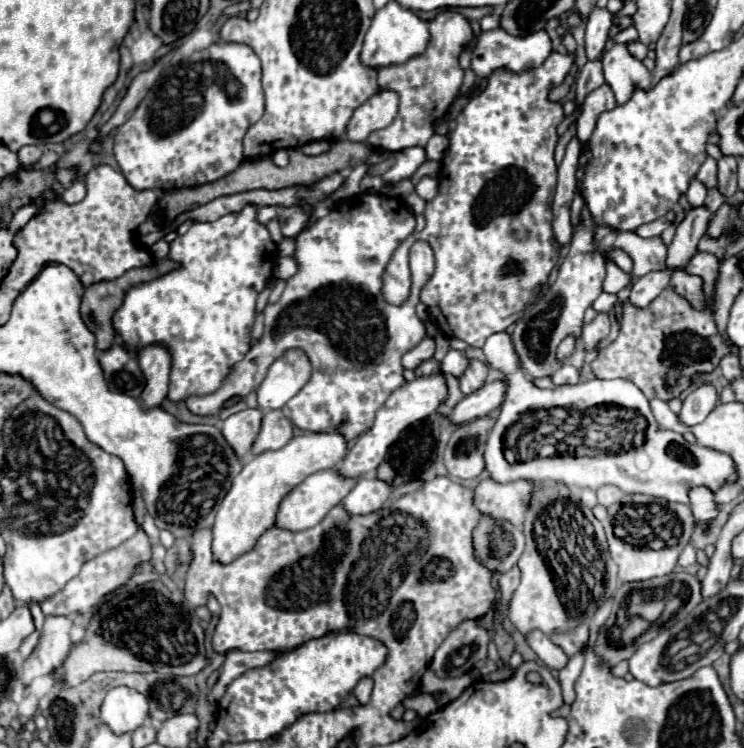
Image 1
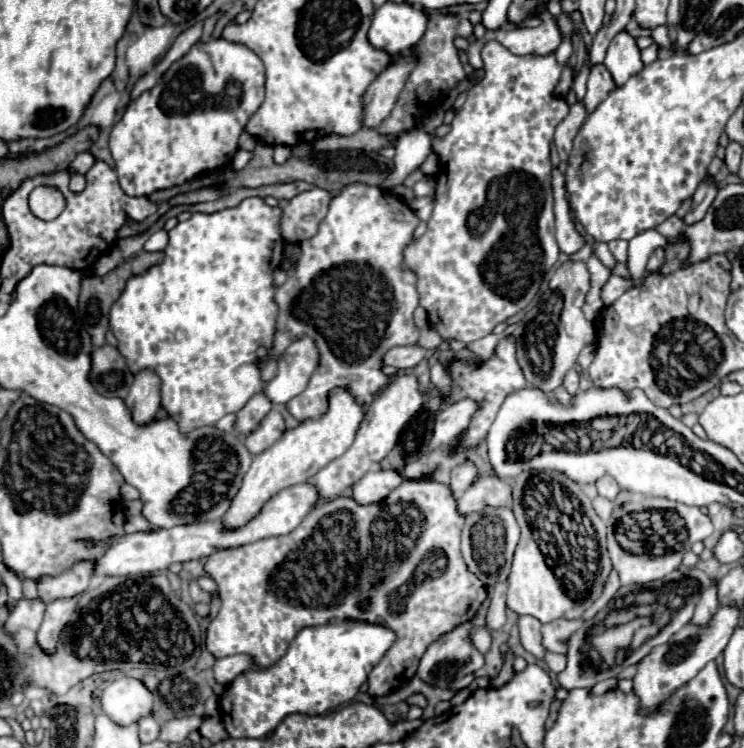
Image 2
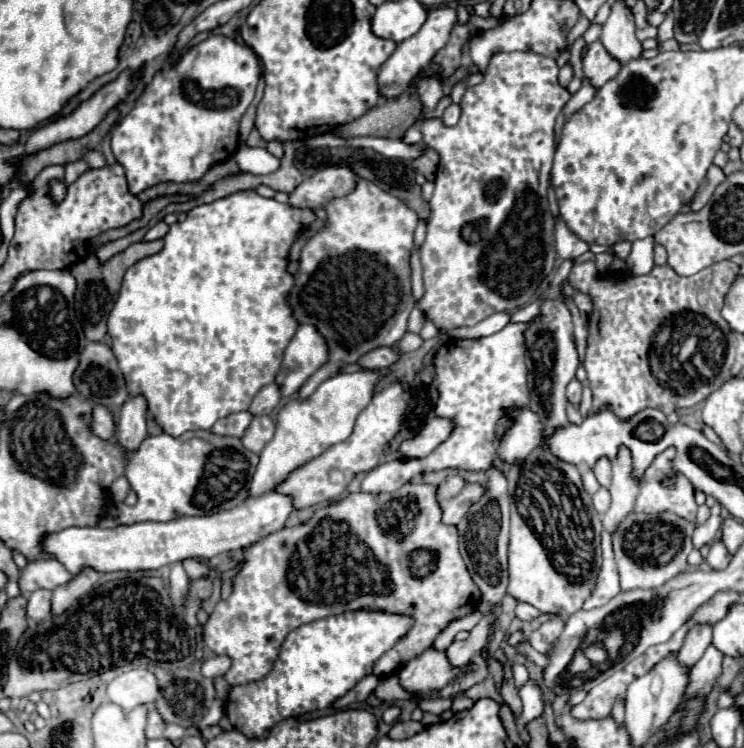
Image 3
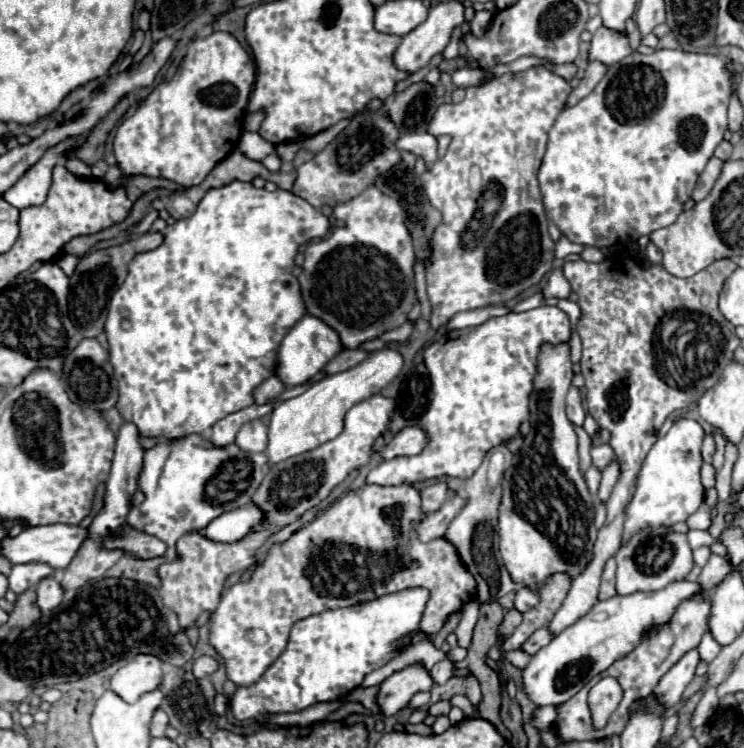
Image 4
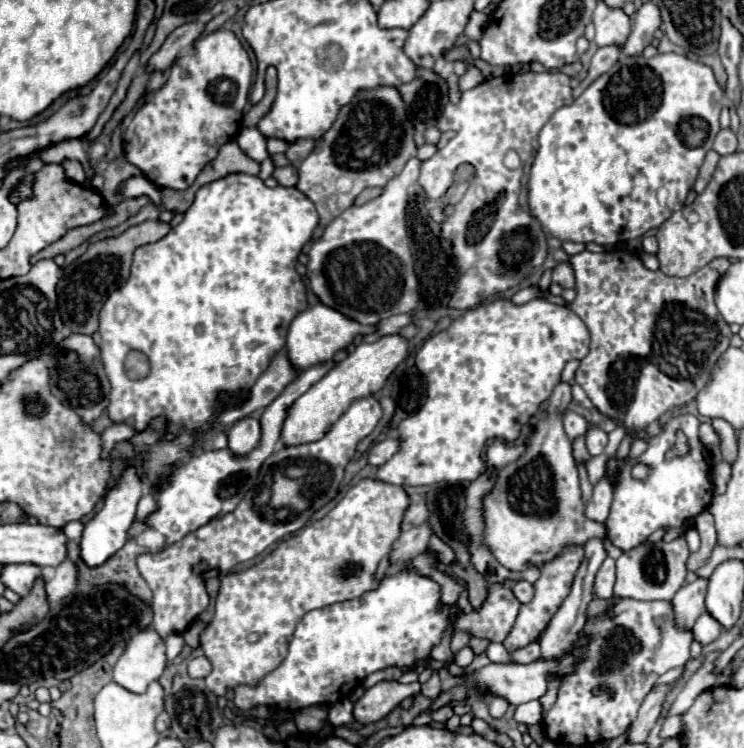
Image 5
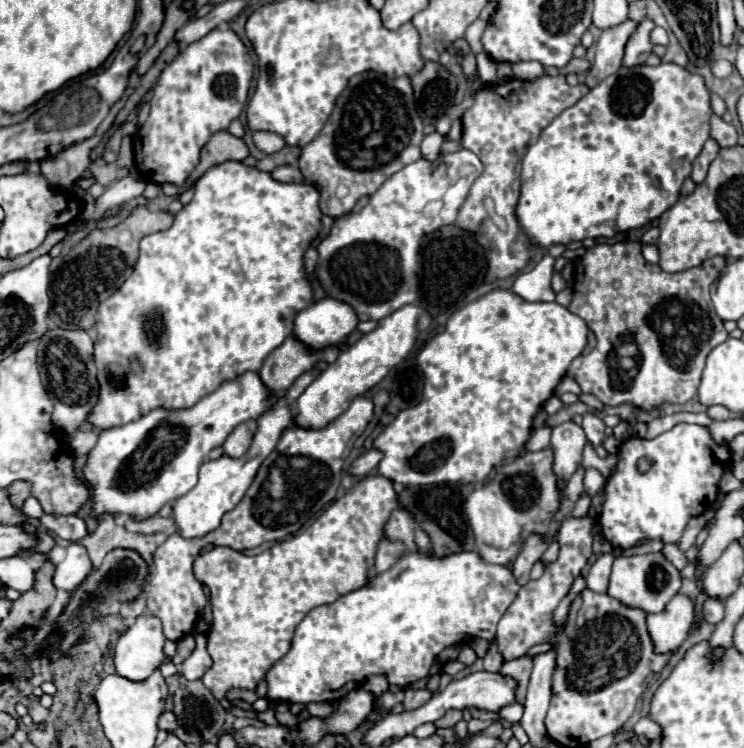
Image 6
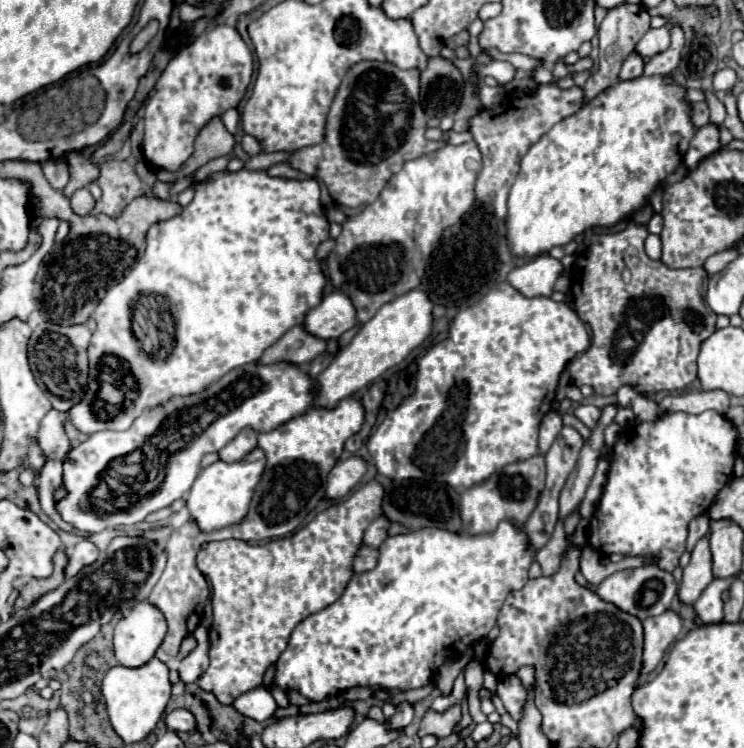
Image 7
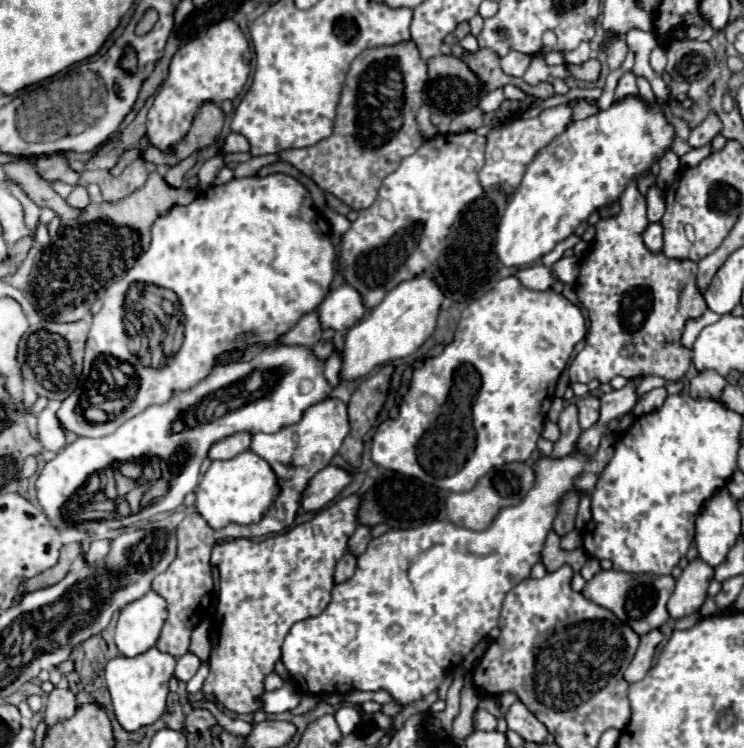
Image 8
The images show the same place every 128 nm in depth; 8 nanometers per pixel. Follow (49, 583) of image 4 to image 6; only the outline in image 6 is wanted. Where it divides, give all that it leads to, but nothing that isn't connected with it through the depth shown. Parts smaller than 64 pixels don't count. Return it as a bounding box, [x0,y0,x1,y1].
[49,544,92,592]

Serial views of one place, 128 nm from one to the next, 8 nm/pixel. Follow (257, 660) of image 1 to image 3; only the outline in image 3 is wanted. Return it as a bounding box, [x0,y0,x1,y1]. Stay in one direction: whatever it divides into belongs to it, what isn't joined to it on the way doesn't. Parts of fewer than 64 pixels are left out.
[202,656,230,678]

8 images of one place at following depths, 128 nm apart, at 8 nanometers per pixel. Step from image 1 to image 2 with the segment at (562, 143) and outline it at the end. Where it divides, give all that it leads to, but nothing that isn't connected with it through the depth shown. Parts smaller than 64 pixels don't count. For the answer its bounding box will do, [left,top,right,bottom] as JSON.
[552,167,586,254]

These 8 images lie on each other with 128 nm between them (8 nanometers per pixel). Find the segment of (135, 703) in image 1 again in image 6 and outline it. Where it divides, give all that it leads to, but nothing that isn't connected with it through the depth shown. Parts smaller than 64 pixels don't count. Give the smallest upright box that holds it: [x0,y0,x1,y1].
[116,616,164,680]

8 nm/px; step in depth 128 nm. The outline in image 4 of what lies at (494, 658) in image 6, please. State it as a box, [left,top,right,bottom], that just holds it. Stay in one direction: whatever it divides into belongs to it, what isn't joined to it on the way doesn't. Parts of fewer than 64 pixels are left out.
[504,650,530,668]

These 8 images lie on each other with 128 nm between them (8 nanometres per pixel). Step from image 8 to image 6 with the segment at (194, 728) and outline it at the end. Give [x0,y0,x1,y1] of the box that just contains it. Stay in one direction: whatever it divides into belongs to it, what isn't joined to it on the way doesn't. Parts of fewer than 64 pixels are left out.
[158,712,178,732]

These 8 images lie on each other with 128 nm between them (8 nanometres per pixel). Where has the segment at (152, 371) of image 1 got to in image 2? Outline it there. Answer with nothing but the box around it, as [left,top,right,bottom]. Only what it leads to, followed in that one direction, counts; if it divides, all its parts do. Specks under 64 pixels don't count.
[124,370,160,424]

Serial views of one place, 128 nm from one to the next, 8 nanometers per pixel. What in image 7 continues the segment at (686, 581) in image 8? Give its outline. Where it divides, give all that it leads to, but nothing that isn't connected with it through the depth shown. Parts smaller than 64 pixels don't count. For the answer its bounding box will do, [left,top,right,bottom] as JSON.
[678,536,714,604]

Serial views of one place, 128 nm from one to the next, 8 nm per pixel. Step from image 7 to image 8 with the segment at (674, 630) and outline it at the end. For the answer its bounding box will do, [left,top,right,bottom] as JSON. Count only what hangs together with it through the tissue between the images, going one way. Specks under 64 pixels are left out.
[624,630,662,684]

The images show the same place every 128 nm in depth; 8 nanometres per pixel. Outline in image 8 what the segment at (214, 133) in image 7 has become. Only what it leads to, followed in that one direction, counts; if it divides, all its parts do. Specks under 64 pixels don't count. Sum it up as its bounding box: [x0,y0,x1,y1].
[112,104,224,170]

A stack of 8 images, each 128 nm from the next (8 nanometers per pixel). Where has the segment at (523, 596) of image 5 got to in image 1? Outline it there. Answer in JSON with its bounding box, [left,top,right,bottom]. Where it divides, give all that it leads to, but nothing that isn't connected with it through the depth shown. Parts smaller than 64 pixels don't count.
[524,632,568,670]

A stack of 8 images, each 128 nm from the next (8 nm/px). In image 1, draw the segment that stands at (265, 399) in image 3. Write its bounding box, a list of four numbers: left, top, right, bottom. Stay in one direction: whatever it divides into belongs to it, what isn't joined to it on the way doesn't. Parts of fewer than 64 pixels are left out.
[222,408,264,458]

